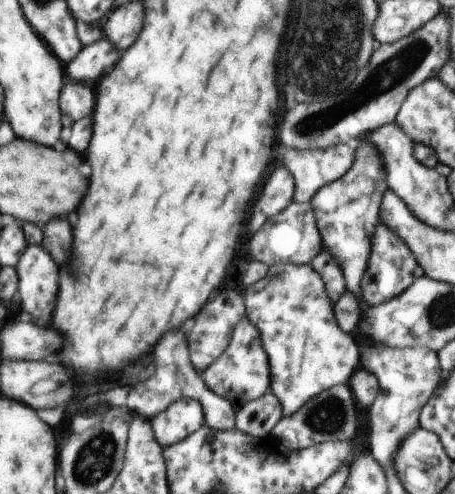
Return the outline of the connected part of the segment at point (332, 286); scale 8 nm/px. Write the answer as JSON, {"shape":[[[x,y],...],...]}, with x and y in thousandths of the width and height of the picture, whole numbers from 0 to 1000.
{"shape":[[[710,502],[686,524],[681,536],[703,555],[703,563],[712,569],[716,591],[721,591],[721,603],[734,615],[760,589],[760,567],[756,567],[752,543],[747,543],[747,526],[738,526],[738,518],[721,514],[716,502]]]}

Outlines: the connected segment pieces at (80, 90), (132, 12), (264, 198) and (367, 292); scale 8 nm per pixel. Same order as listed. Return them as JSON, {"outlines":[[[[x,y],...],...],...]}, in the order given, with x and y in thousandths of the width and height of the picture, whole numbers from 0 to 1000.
{"outlines":[[[[154,166],[132,186],[132,235],[141,255],[158,255],[163,243],[189,235],[207,215],[207,194],[193,170]]],[[[286,4],[273,8],[255,20],[242,22],[237,40],[229,51],[226,69],[246,89],[264,101],[286,97],[286,89],[303,77],[312,45],[316,45],[316,8],[308,4]]],[[[611,340],[598,348],[598,356],[585,364],[576,393],[567,409],[554,421],[549,462],[554,470],[571,466],[587,445],[620,429],[642,407],[646,407],[646,356],[633,340]]],[[[840,441],[826,453],[813,506],[809,543],[804,543],[796,575],[791,575],[798,609],[811,619],[853,611],[853,607],[879,599],[912,567],[934,555],[930,543],[919,534],[916,522],[905,514],[905,506],[897,502],[897,494],[888,494],[888,486],[840,449]]]]}

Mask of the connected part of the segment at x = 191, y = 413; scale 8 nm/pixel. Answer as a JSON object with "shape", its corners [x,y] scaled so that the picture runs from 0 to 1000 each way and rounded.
{"shape":[[[422,806],[378,814],[360,834],[330,848],[338,887],[356,907],[369,907],[451,858],[444,818]]]}

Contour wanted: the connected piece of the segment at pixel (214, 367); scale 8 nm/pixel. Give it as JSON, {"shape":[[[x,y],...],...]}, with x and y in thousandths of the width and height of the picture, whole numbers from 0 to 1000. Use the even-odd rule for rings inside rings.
{"shape":[[[541,638],[514,660],[501,704],[440,759],[448,777],[470,798],[510,810],[510,818],[523,818],[514,826],[525,830],[534,818],[567,810],[589,794],[596,779],[589,719],[576,700],[563,660],[541,644]]]}

